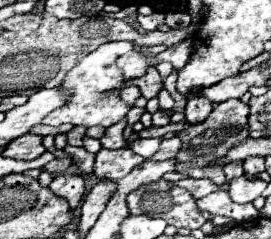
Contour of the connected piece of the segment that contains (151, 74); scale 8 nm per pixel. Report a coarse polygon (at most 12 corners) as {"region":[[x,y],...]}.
{"region":[[152,67],[146,75],[128,81],[138,85],[142,97],[162,91],[162,77]]}

